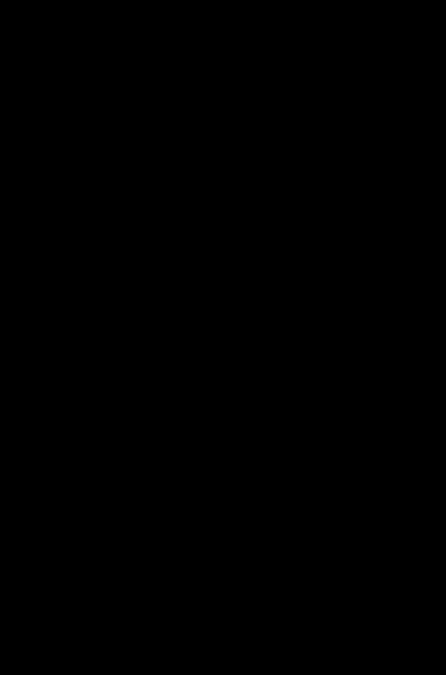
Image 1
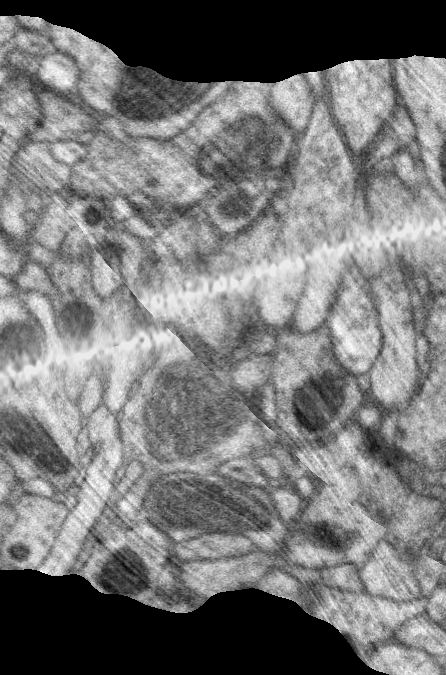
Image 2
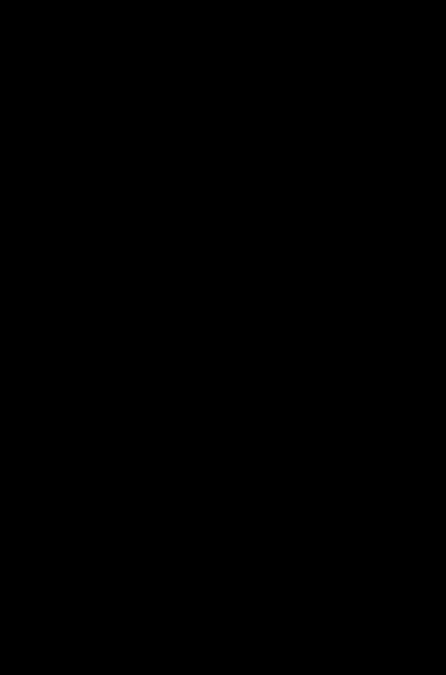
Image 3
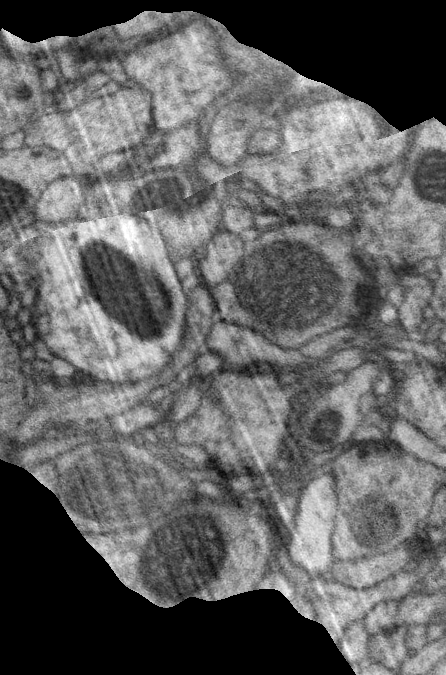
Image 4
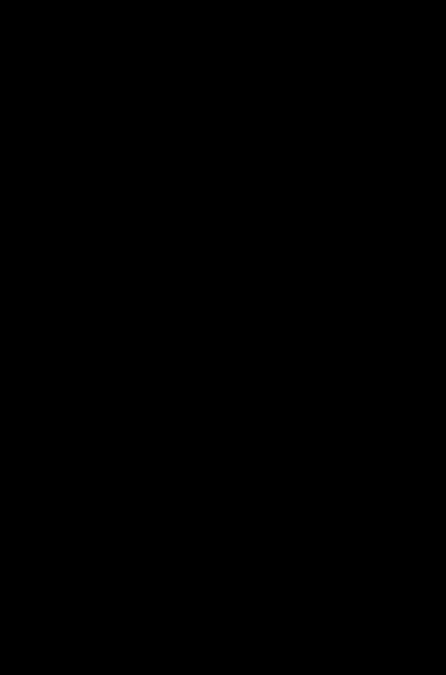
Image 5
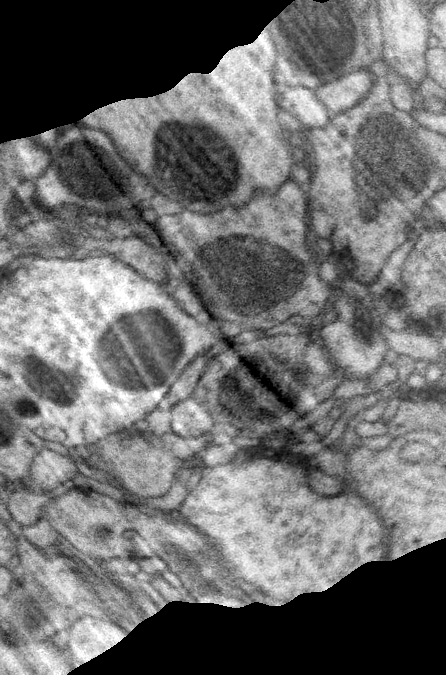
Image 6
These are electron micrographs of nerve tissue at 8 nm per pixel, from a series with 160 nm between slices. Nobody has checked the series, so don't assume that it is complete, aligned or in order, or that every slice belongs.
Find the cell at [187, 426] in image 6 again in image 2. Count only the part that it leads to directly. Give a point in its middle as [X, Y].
[251, 374]

